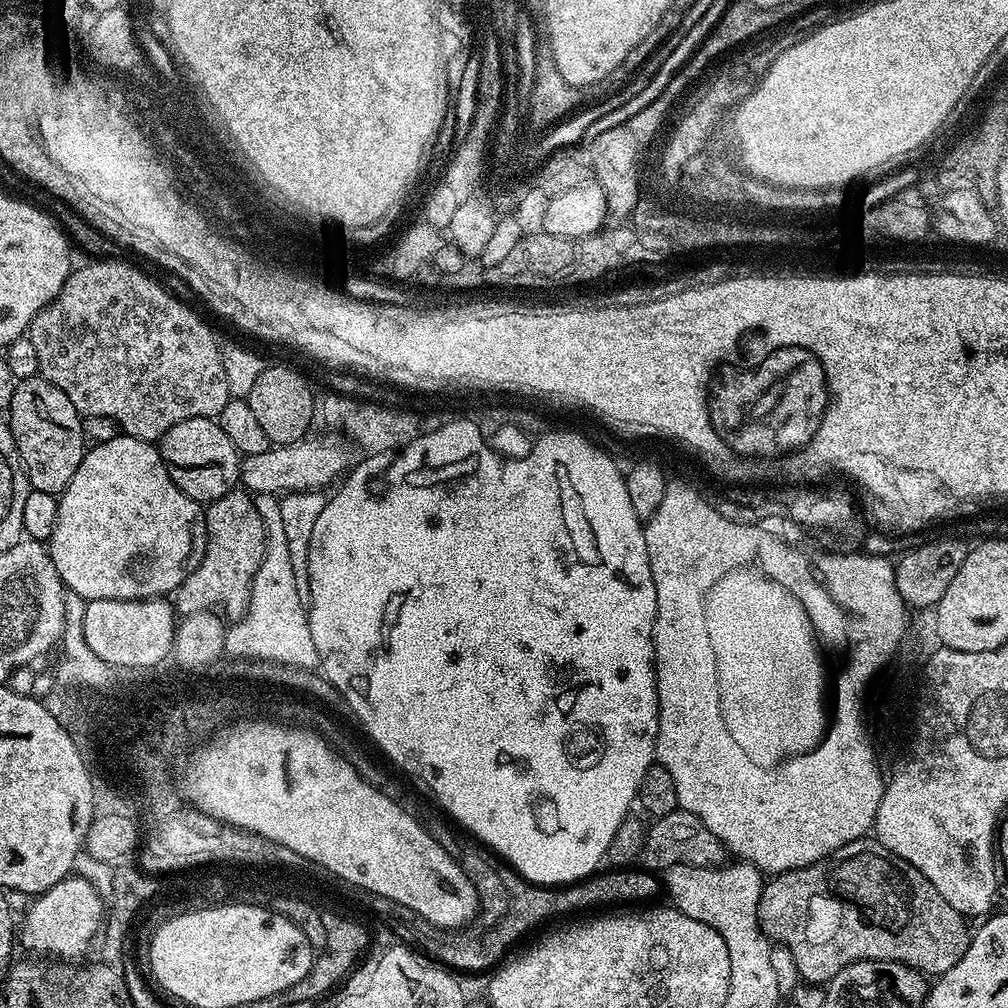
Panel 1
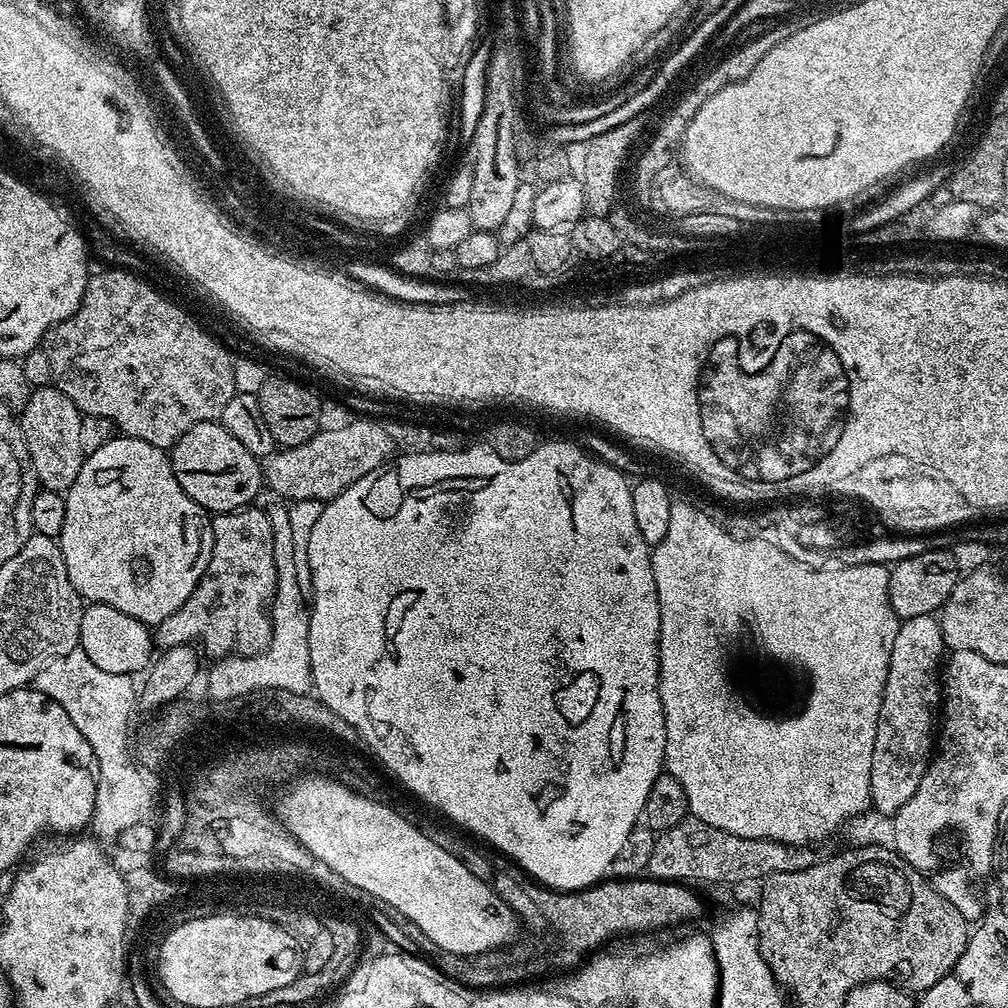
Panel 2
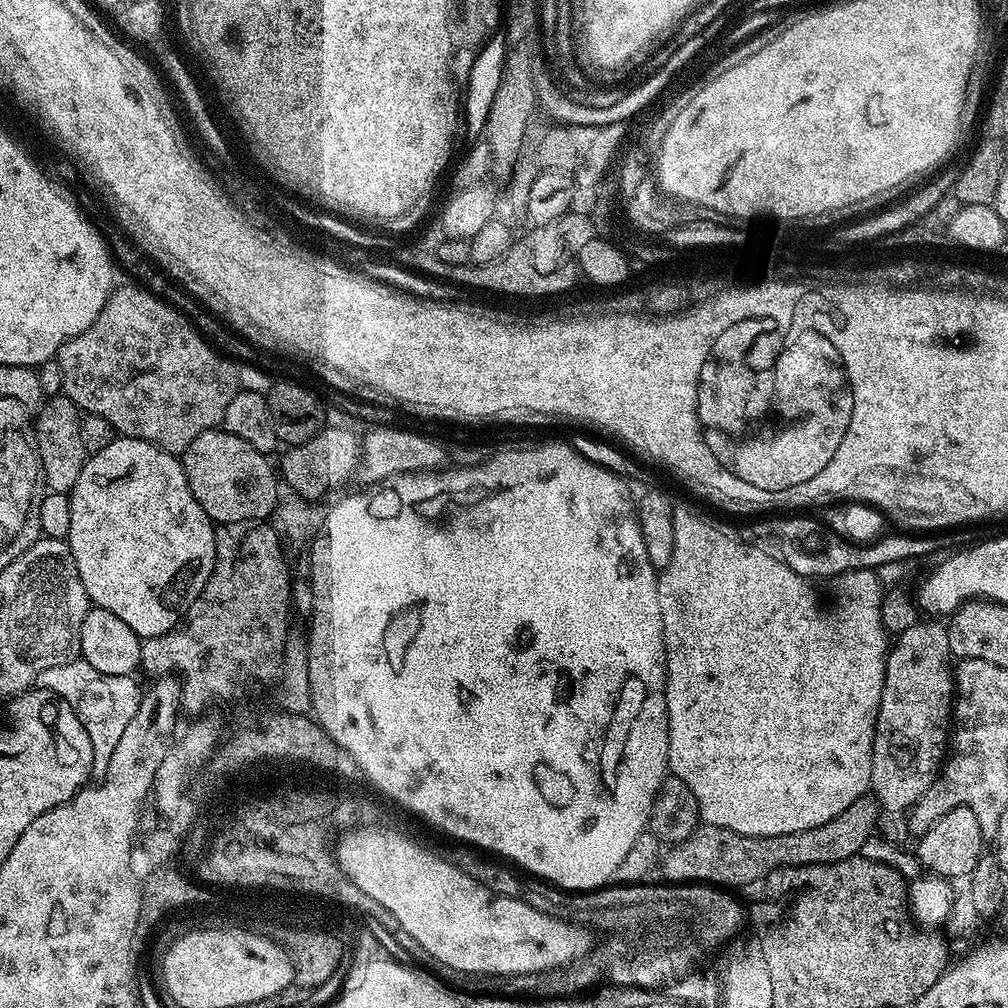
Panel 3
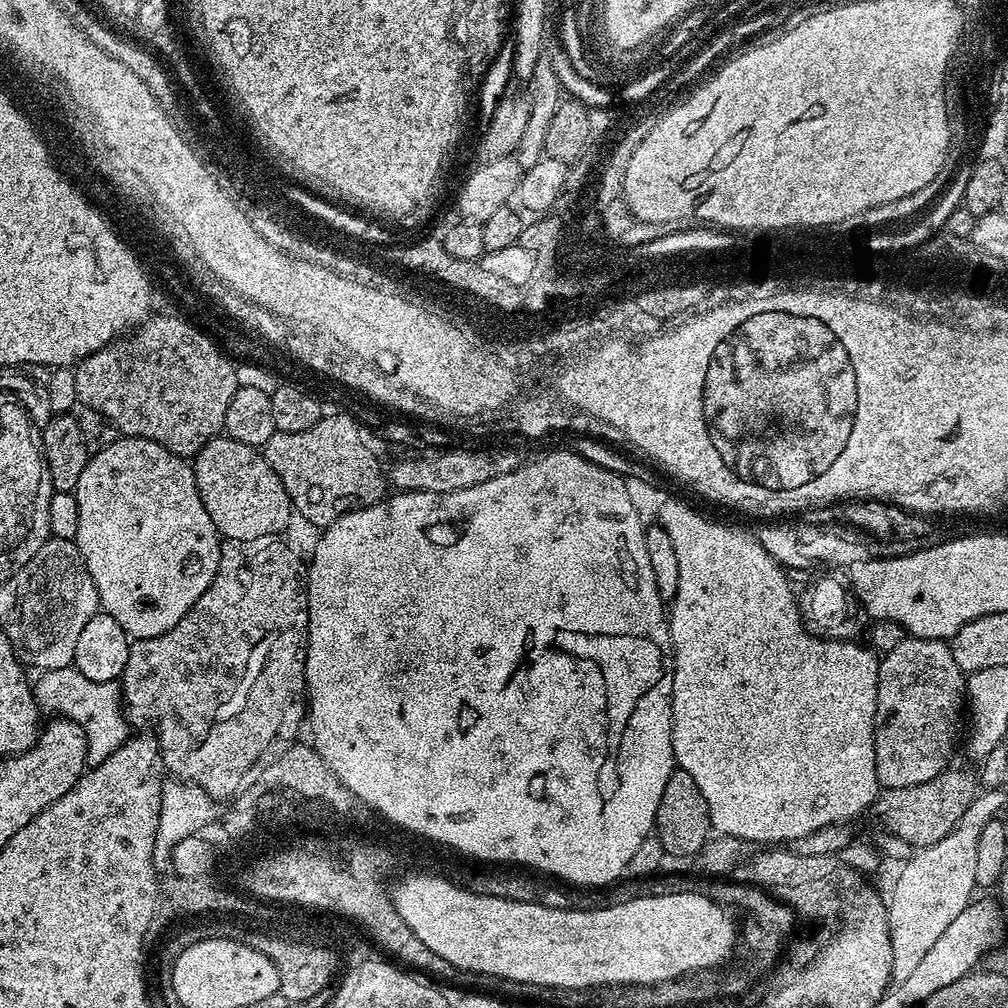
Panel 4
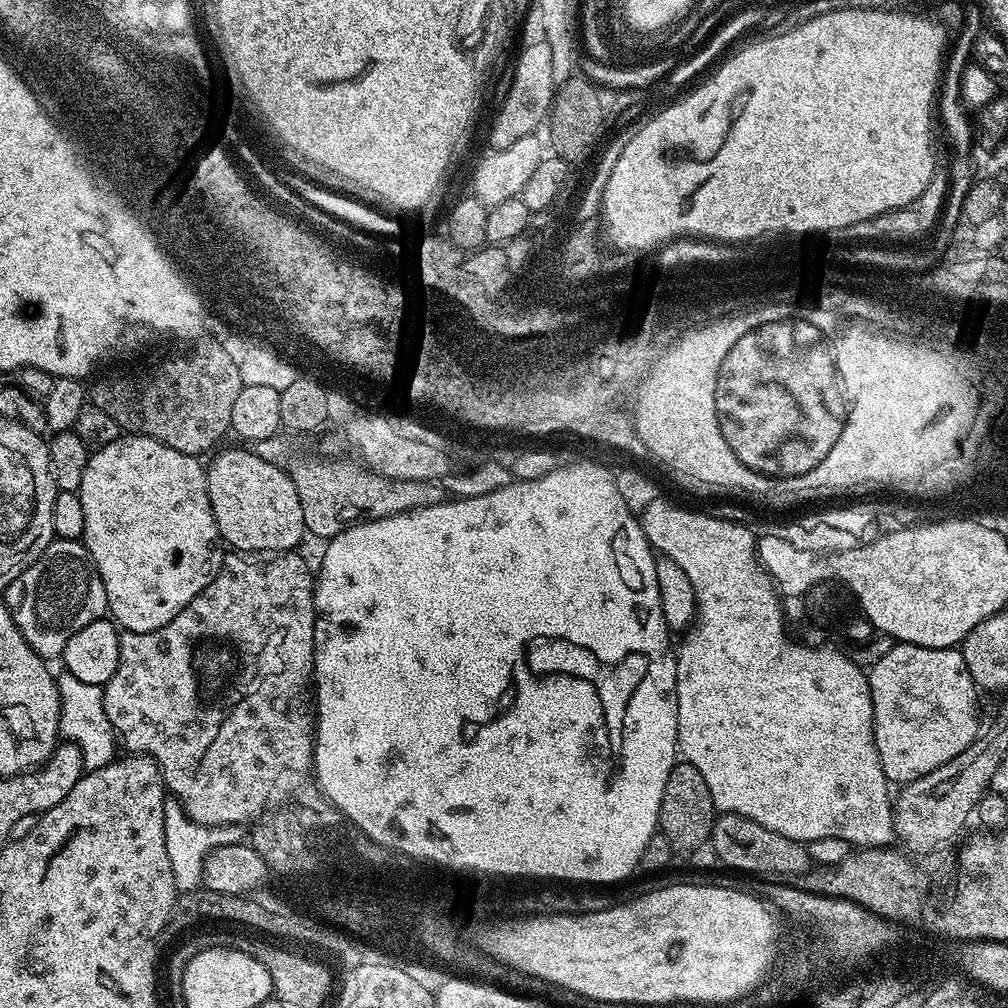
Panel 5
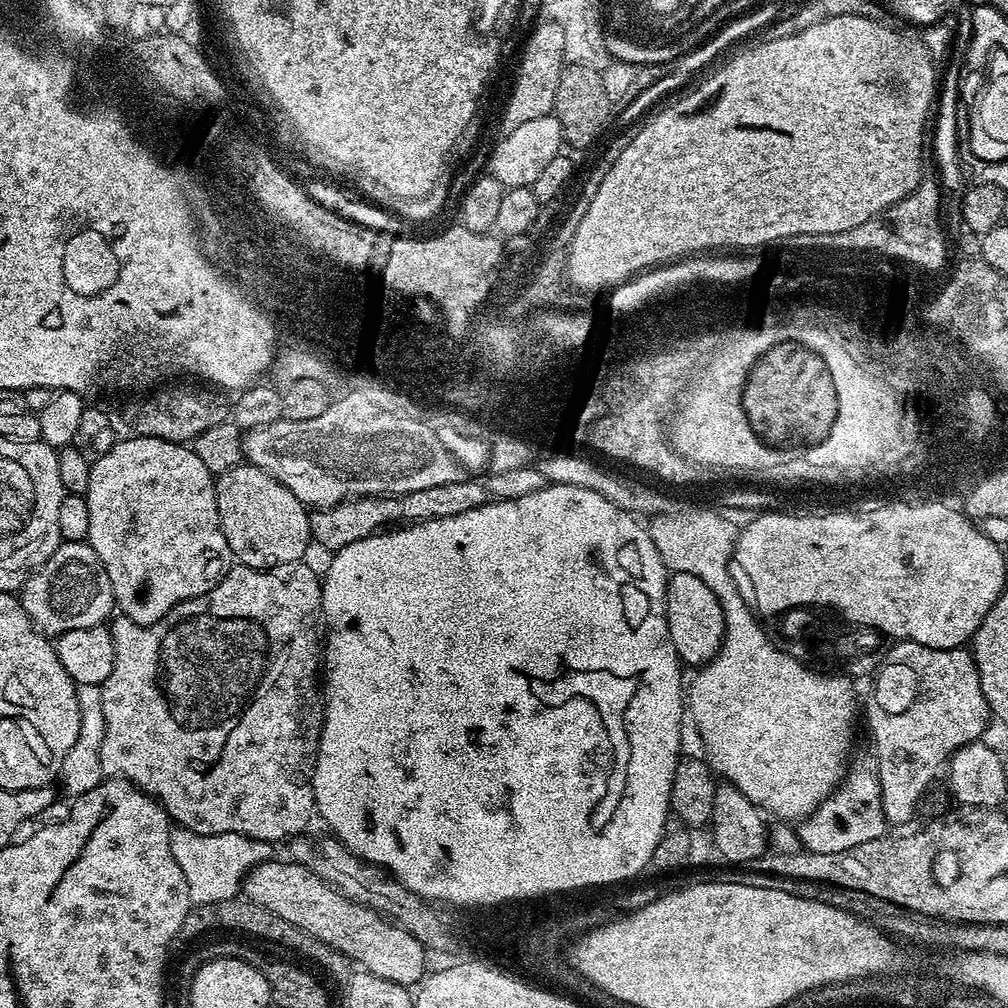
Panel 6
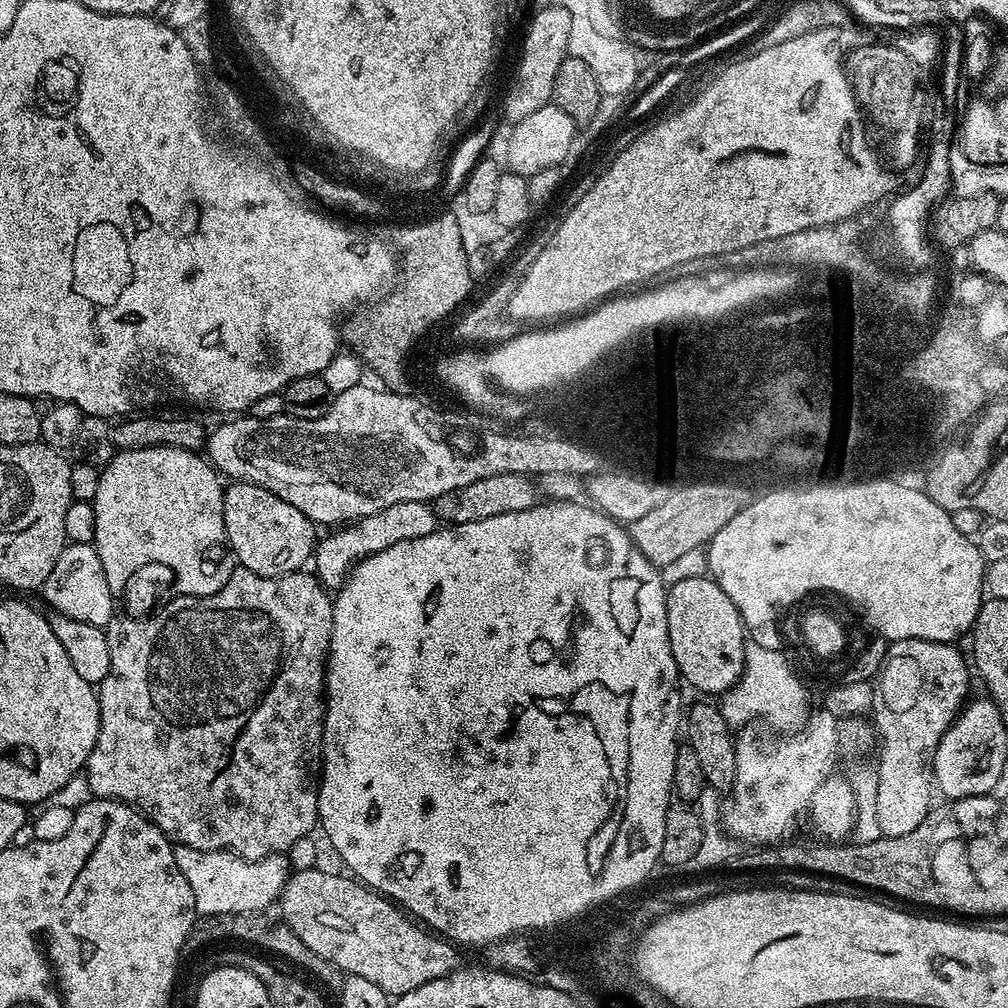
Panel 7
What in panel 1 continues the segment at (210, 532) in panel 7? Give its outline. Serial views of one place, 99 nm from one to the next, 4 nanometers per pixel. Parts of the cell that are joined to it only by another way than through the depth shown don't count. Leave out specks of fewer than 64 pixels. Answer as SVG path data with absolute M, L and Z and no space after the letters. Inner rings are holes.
M118 434L110 442L102 442L89 447L85 451L78 470L74 470L74 478L70 478L70 486L66 486L66 490L60 493L58 499L60 502L58 526L54 526L54 534L46 541L46 547L54 562L54 570L58 570L65 589L69 593L80 596L85 602L89 600L151 600L167 597L175 593L180 583L196 569L198 562L202 562L202 554L206 550L208 541L204 521L205 509L201 501L192 500L172 481L168 468L164 465L164 459L160 456L160 449L155 443Z

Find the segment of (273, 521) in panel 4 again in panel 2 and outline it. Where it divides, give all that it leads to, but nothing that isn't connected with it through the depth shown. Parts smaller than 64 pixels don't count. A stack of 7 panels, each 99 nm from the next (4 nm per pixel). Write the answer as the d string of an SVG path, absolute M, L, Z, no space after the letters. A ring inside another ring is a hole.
M214 420L190 426L190 430L186 430L186 434L172 445L170 459L178 486L182 486L188 497L209 514L236 512L239 508L249 507L260 488L265 487L261 461L250 454L250 450L246 450L230 430Z

